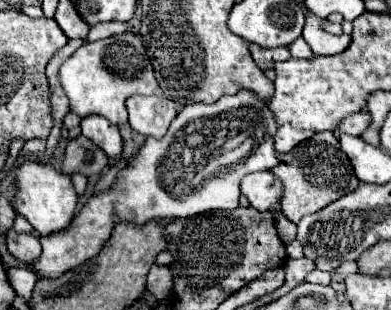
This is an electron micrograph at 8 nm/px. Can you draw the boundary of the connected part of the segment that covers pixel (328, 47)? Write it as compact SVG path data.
M310 16L306 18L306 26L302 32L304 40L310 44L312 52L316 56L330 56L330 54L340 54L350 46L350 36L342 34L342 36L332 36L328 32L322 30L322 20L318 20L318 16Z

